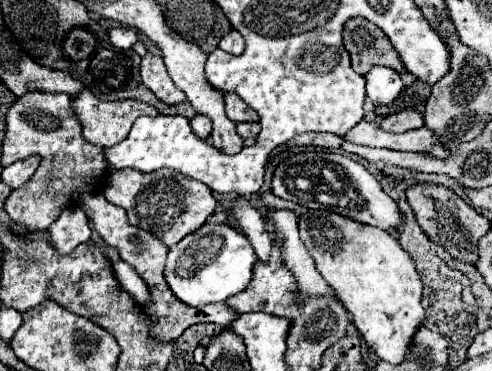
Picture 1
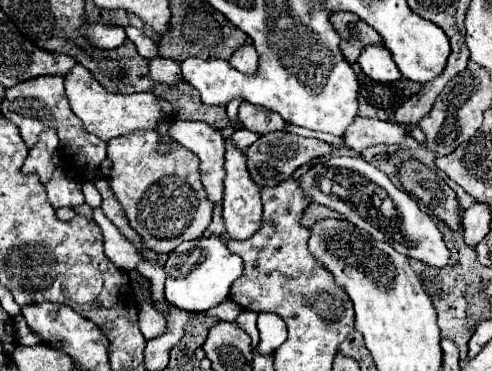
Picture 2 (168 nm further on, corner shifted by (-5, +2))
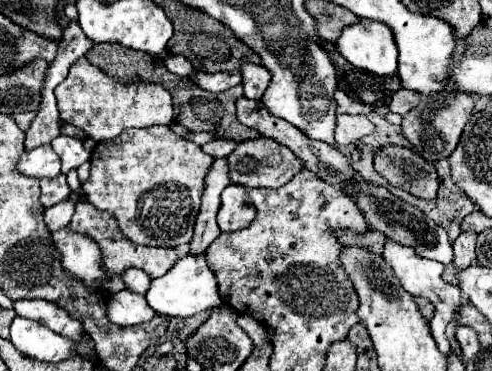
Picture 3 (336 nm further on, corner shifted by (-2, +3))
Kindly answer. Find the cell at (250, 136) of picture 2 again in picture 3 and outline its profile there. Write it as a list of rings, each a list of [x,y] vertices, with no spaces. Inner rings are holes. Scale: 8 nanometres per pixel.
[[[215,139],[215,141],[205,143],[201,149],[203,149],[203,153],[207,153],[207,155],[211,155],[211,157],[215,159],[215,157],[227,157],[235,147],[237,147],[237,143],[235,143],[235,141]]]

